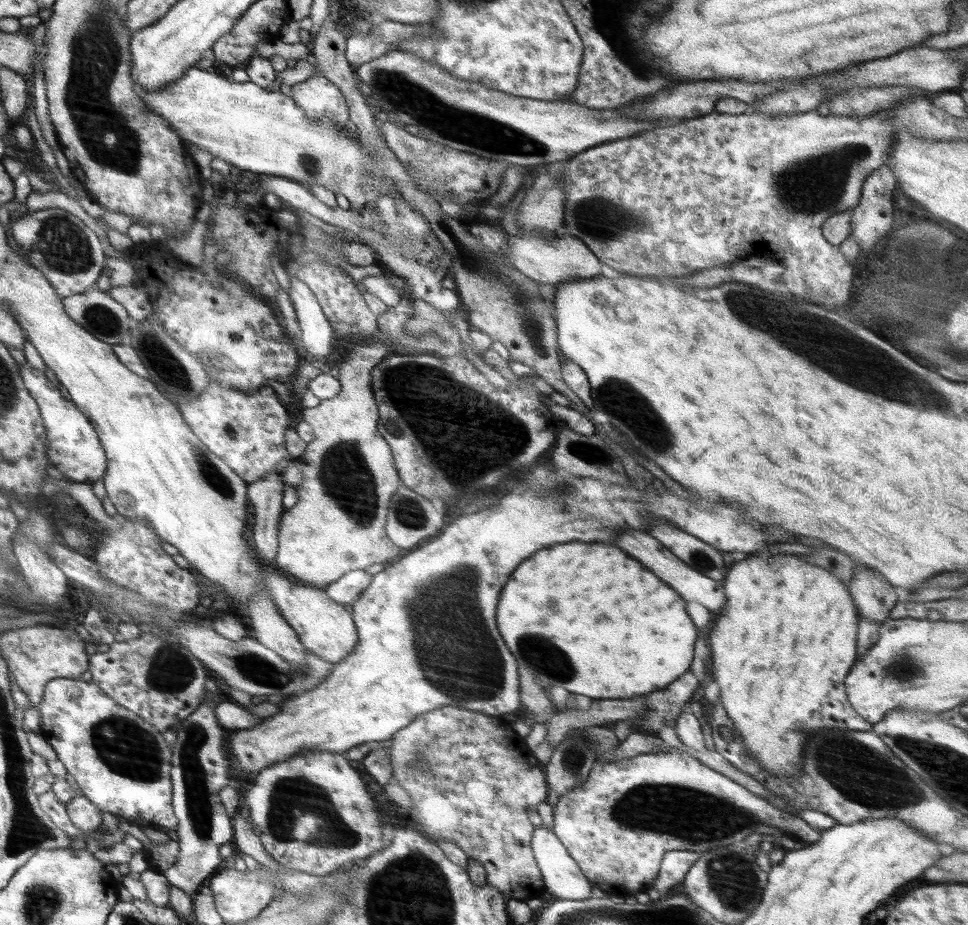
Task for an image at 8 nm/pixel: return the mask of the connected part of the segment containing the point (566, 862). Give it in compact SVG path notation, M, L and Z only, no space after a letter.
M544 825L535 827L531 847L533 857L541 870L545 888L553 899L586 900L591 897L593 886L585 878L577 862L567 853L566 847L560 842L553 830Z

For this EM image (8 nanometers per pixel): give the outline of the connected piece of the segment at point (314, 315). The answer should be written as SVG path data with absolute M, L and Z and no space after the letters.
M294 277L290 278L288 294L299 322L302 346L310 354L332 358L336 354L330 343L334 342L333 328L324 316L316 295L307 283Z

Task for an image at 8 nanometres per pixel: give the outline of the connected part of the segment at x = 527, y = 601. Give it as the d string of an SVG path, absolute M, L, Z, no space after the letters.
M568 542L568 544L556 544L552 548L540 550L532 554L528 560L516 567L516 572L512 572L512 578L506 582L500 602L496 607L496 622L498 622L498 632L502 640L506 643L508 650L516 656L516 660L522 666L526 666L532 672L535 680L540 680L540 685L560 686L568 692L574 694L584 694L590 698L632 698L638 694L648 694L654 692L656 688L664 688L670 682L674 682L678 676L682 676L692 662L692 650L694 650L694 640L696 640L696 626L688 618L684 610L684 600L664 582L660 582L652 572L648 572L640 562L628 558L620 548L608 546L608 544L582 544L582 542Z

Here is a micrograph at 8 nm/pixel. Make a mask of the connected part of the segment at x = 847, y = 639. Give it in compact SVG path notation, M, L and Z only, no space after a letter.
M782 554L780 556L749 556L729 565L729 571L722 581L726 594L725 607L720 610L718 622L710 634L710 650L712 650L713 686L719 693L719 700L728 715L734 722L735 734L742 737L747 752L753 756L759 765L774 776L795 776L801 772L803 763L803 748L806 741L814 731L824 730L852 730L872 731L873 725L863 719L848 702L846 696L845 680L857 660L857 630L859 625L859 612L853 598L848 591L848 584L844 584L826 569L807 563L806 561Z

